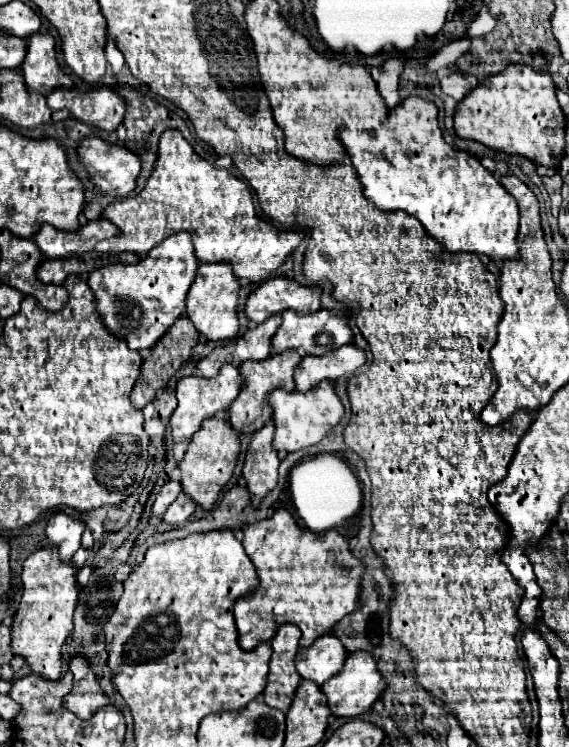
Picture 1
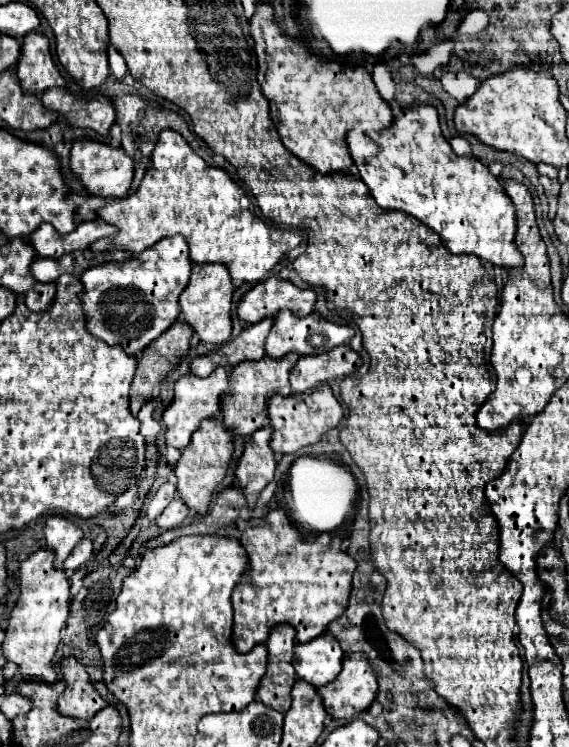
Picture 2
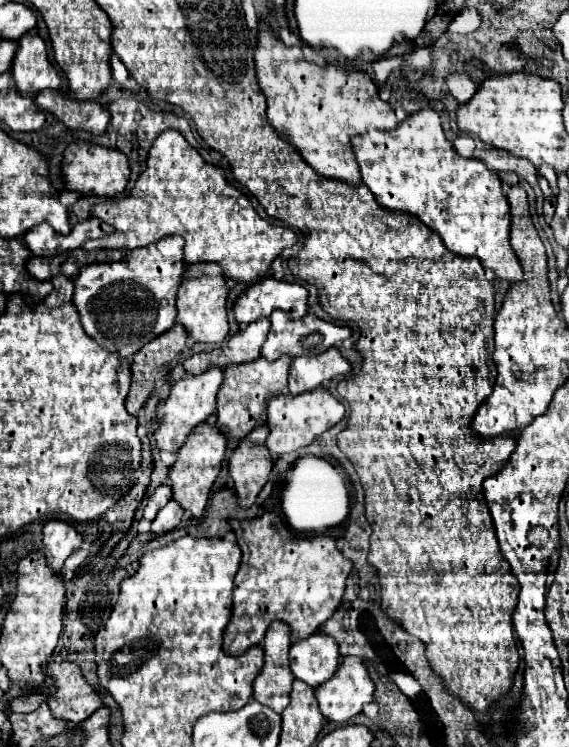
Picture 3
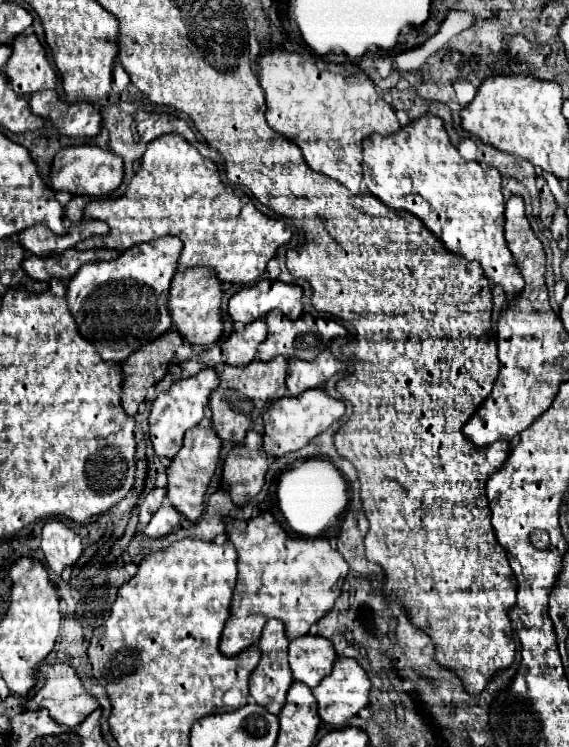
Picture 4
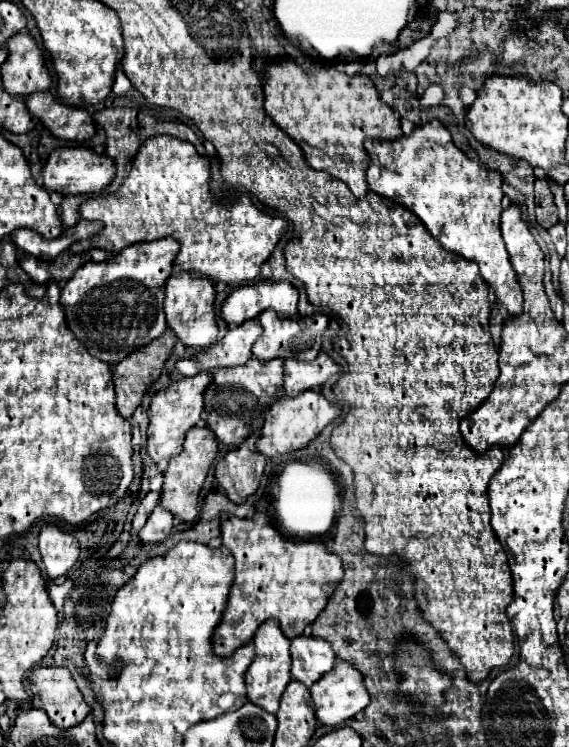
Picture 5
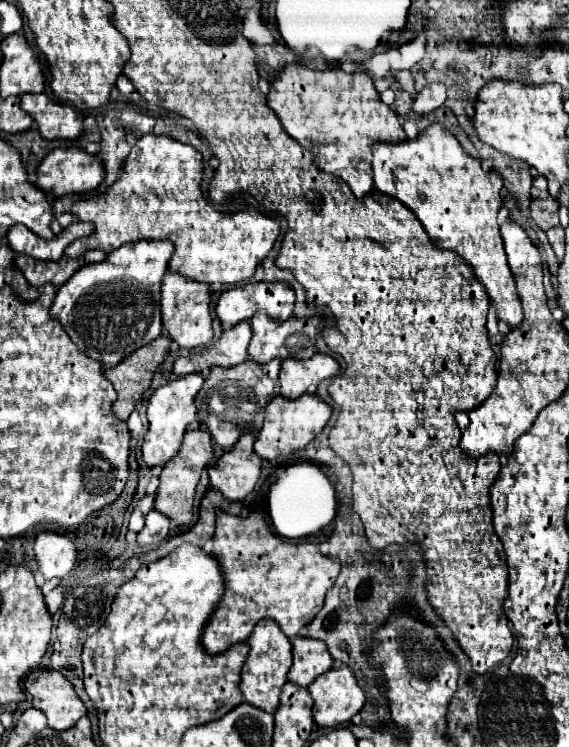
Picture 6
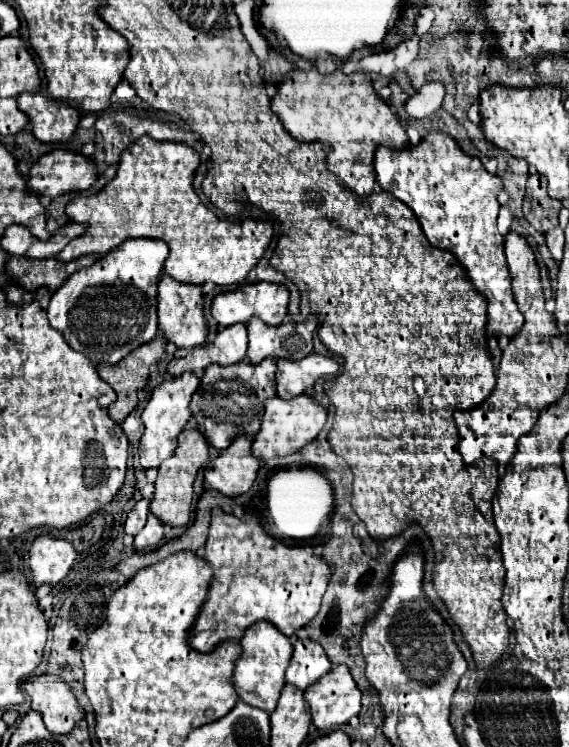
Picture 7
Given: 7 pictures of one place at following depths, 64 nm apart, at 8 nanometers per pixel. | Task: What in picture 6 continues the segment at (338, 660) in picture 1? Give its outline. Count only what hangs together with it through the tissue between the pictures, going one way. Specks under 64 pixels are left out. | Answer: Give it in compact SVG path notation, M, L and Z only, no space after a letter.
M298 636L292 640L292 654L294 654L294 664L288 672L288 680L296 682L298 686L306 688L320 674L332 668L332 656L322 640Z

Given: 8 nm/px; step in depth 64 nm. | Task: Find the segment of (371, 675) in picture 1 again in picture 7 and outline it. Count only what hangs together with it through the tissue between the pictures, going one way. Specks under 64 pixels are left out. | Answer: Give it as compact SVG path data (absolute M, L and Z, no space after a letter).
M334 666L324 678L318 678L312 686L306 688L310 712L312 712L312 722L318 730L334 730L336 726L346 724L352 716L358 716L360 712L360 702L362 702L362 692L358 690L348 666Z

